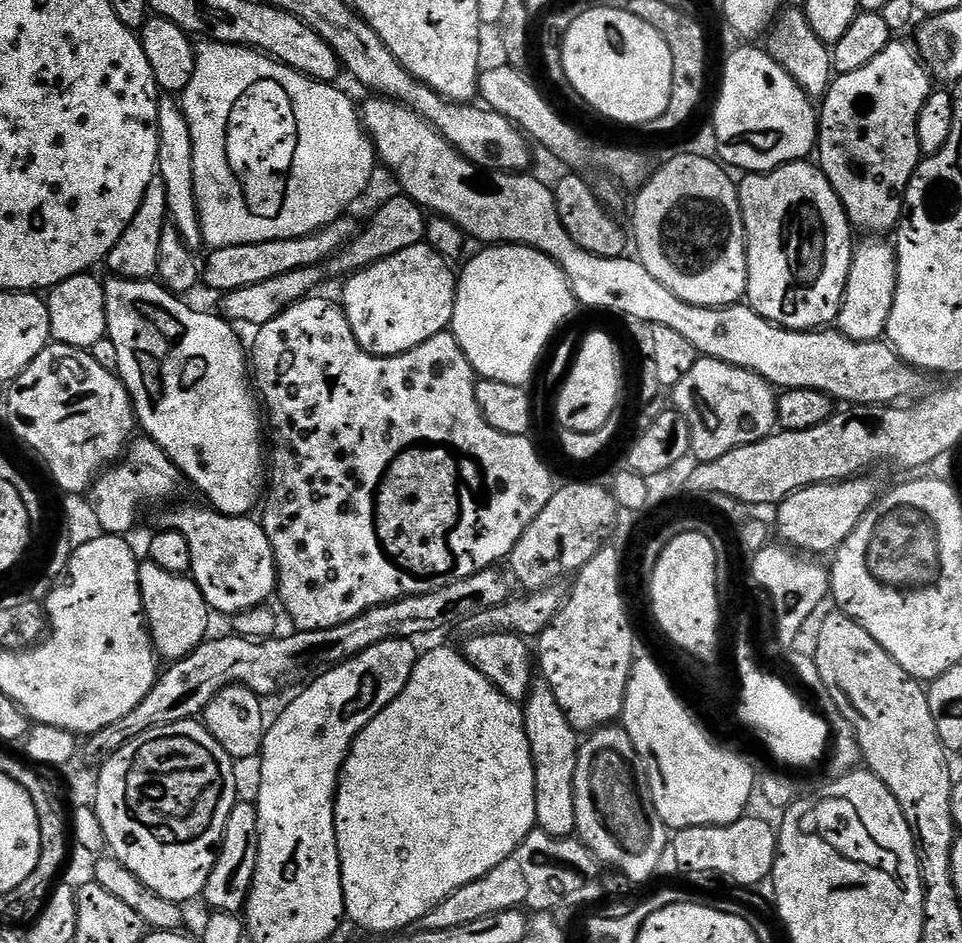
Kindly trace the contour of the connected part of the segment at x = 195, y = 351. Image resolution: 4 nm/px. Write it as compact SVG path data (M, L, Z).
M108 278L103 281L104 297L106 298L106 322L108 330L107 339L114 342L118 350L118 366L116 372L121 382L126 386L128 395L132 398L132 407L136 409L136 418L139 427L144 428L143 435L147 439L154 441L180 469L183 479L188 480L197 488L204 492L204 496L209 505L223 516L248 516L251 508L261 503L262 489L266 484L266 444L260 441L260 420L262 424L262 412L258 407L257 397L250 387L250 360L246 355L246 348L240 345L240 336L235 327L219 314L211 316L208 312L195 312L188 304L183 304L184 300L179 295L173 295L164 288L162 283L155 279L151 280L121 280L119 278Z

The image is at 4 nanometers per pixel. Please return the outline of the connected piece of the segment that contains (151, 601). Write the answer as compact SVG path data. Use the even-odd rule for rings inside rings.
M151 562L141 563L139 570L144 618L152 636L152 646L163 659L165 656L165 661L183 660L209 635L210 609L206 598L191 575L170 574L170 570L162 570L162 566Z

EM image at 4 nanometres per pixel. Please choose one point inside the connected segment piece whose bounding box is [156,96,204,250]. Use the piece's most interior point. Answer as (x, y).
(174, 164)

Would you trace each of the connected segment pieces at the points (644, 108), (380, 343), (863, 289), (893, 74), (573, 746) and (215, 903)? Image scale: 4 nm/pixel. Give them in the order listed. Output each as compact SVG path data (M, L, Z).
M584 8L578 18L574 18L574 26L570 26L570 30L566 30L564 39L560 45L560 57L562 58L562 66L564 73L568 79L568 88L576 91L594 111L600 116L605 116L608 120L613 120L616 124L640 124L646 126L650 122L654 122L654 118L658 118L666 110L666 106L670 106L670 94L672 93L672 79L674 78L674 58L670 58L670 46L666 46L666 38L662 38L662 34L658 34L658 30L654 30L654 26L650 26L650 22L646 22L642 16L636 15L635 11L624 8Z
M423 243L410 246L406 250L398 250L398 254L382 258L382 262L374 262L361 272L351 273L343 281L345 284L342 307L350 322L350 330L354 330L358 346L362 346L362 350L366 350L371 356L397 356L422 346L422 342L434 338L434 334L449 331L458 279L457 273L452 273L451 267L453 268L453 265L447 259L427 243Z
M868 238L865 244L857 243L852 253L852 265L844 291L844 301L835 322L835 327L848 340L866 342L867 340L880 340L887 333L890 310L894 306L896 293L896 249L884 238Z
M904 38L893 39L892 43L886 46L886 50L882 50L882 54L878 54L878 58L866 62L866 66L862 66L862 70L854 70L854 74L836 76L822 97L824 105L819 105L818 108L818 156L820 152L818 167L838 194L838 198L848 215L849 224L852 225L853 229L860 231L861 228L862 231L868 232L864 234L888 234L900 223L900 215L904 212L904 191L922 159L922 153L918 146L918 114L922 114L922 106L926 102L926 98L934 91L934 80L928 69L925 68L915 47L909 41L907 44L906 41L900 39Z
M543 682L533 683L527 700L523 701L524 729L530 742L530 754L536 767L536 828L551 836L571 837L576 830L576 811L574 810L574 770L578 766L578 754L581 741L575 728L566 722L566 714L562 714L562 706L558 706L558 698Z
M237 802L226 822L220 850L216 854L216 865L202 893L202 900L209 904L209 909L217 912L239 913L248 903L248 892L252 888L257 862L258 814L256 805L252 802L248 804Z

